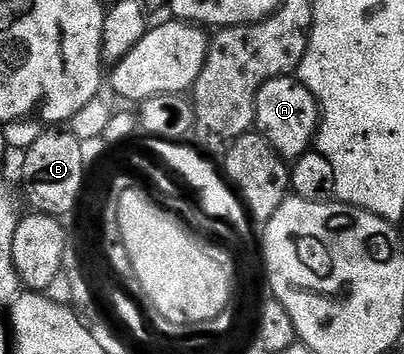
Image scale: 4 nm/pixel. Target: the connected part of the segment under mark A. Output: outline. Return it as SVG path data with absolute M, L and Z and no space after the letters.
M280 76L266 82L262 90L258 90L256 124L260 135L268 139L270 146L274 146L274 150L284 161L295 162L313 147L316 129L320 126L320 105L314 94L310 94L310 90L306 90L299 79Z

